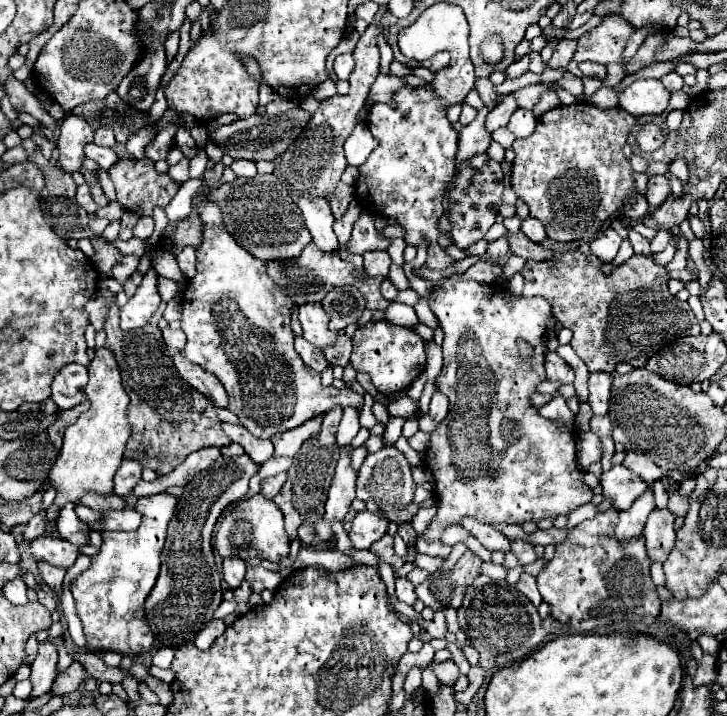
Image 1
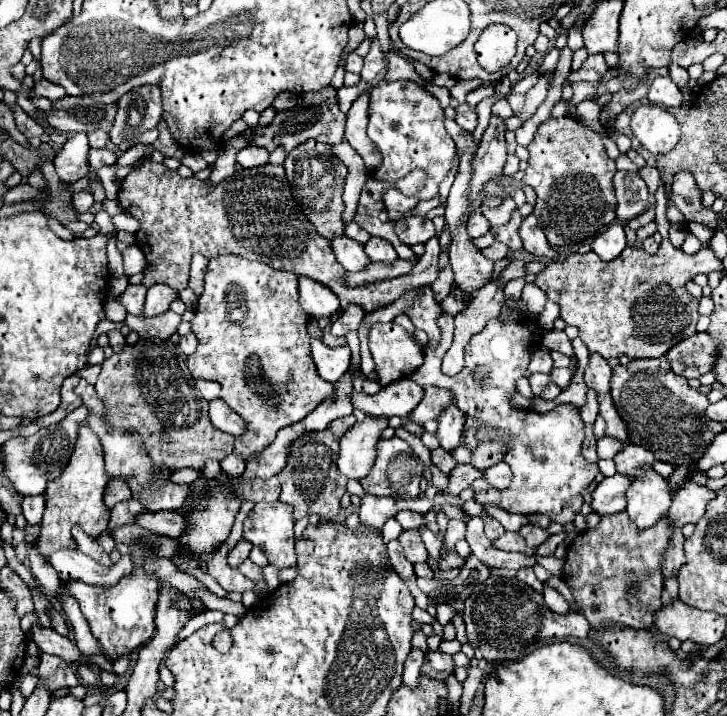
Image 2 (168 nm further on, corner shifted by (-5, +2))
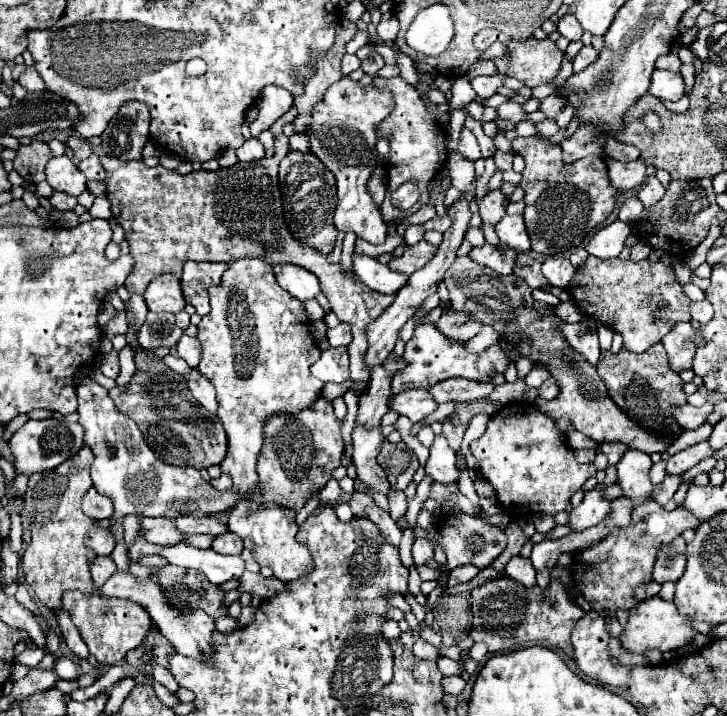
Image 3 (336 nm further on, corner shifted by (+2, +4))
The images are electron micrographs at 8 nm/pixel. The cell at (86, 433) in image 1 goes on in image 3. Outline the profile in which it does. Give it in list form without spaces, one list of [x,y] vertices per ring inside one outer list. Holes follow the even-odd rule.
[[[84,445],[72,459],[64,461],[60,467],[48,473],[36,473],[28,481],[24,493],[26,511],[32,521],[32,541],[26,545],[22,555],[24,579],[30,585],[34,597],[42,601],[50,611],[62,607],[62,593],[68,589],[78,589],[82,593],[92,593],[92,579],[88,571],[88,561],[94,557],[88,547],[84,547],[84,537],[96,523],[92,517],[84,515],[80,499],[92,487],[90,465],[92,451]]]

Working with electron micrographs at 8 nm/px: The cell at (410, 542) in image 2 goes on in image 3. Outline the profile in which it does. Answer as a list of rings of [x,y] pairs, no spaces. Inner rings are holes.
[[[416,539],[414,545],[412,545],[412,559],[416,565],[422,565],[426,563],[428,559],[432,559],[434,553],[432,553],[432,547],[426,539]]]

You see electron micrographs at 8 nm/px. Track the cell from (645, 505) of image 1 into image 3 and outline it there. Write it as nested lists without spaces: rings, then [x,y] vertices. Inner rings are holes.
[[[628,449],[624,453],[624,457],[620,459],[620,463],[616,465],[622,497],[632,501],[634,507],[654,499],[652,497],[654,485],[650,481],[650,467],[652,467],[650,455],[636,451],[636,449]]]

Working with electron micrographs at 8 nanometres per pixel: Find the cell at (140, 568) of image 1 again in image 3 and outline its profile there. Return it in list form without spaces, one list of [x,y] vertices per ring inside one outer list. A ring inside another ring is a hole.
[[[66,591],[62,595],[62,605],[70,613],[74,625],[78,627],[84,643],[88,645],[90,653],[102,663],[102,665],[118,665],[124,661],[126,653],[130,649],[136,649],[142,645],[144,637],[152,629],[152,619],[146,613],[144,607],[138,603],[132,603],[128,599],[116,599],[116,597],[104,597],[98,593],[84,595],[80,591]]]

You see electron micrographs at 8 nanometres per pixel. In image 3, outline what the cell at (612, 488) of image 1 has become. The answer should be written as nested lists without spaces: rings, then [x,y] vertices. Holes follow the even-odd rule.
[[[596,485],[586,491],[584,501],[570,511],[570,527],[574,527],[574,531],[594,527],[608,515],[608,511],[612,511],[612,501],[604,497],[604,485]]]

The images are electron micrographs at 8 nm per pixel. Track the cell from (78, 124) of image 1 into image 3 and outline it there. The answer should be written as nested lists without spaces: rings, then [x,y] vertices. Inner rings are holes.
[[[52,157],[46,165],[46,181],[54,191],[64,191],[68,195],[78,197],[86,189],[86,179],[78,171],[78,167],[66,157]]]

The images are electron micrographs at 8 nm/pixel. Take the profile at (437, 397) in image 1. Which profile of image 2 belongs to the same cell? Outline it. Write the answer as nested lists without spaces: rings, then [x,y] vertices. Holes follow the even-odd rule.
[[[451,405],[451,409],[443,411],[443,417],[439,417],[437,423],[439,423],[437,439],[439,439],[441,447],[447,453],[455,451],[461,443],[461,433],[465,427],[465,413],[461,409],[455,409],[455,405]]]

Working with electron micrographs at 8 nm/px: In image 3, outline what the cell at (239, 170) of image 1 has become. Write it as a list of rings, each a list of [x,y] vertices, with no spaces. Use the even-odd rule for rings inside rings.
[[[248,139],[244,141],[242,147],[236,149],[236,155],[238,155],[238,161],[258,161],[258,159],[264,159],[264,147],[258,139]]]

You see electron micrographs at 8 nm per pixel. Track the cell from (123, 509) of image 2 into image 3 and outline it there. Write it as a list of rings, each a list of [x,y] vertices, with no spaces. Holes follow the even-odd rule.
[[[142,517],[140,535],[144,535],[144,539],[156,545],[174,545],[184,539],[184,535],[166,517]]]

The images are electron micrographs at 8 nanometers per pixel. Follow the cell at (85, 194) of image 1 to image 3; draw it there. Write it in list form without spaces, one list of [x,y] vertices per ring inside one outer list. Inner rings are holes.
[[[52,193],[50,197],[52,207],[56,207],[58,211],[72,211],[78,205],[78,199],[72,195],[64,195],[64,193]]]

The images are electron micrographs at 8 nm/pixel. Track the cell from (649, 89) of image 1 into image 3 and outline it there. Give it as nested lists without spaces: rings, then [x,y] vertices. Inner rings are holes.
[[[656,69],[652,75],[652,83],[650,83],[648,93],[662,99],[662,101],[678,101],[684,95],[682,75]]]

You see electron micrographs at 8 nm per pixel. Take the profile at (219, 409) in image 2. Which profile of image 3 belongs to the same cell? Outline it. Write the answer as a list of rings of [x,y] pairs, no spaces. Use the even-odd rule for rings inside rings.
[[[192,369],[192,373],[186,377],[186,381],[188,381],[188,387],[190,387],[192,395],[196,397],[196,401],[204,409],[208,409],[212,415],[216,415],[218,401],[216,401],[216,393],[214,393],[212,383],[204,375],[200,375],[196,369]]]

